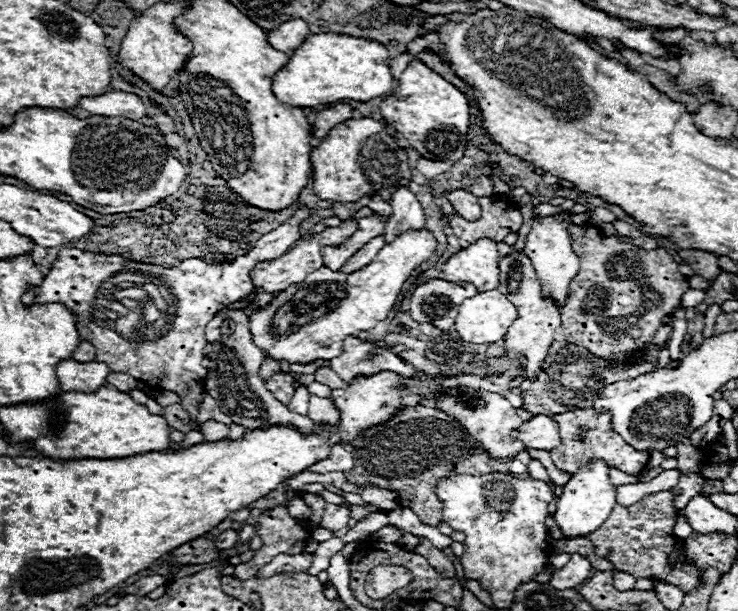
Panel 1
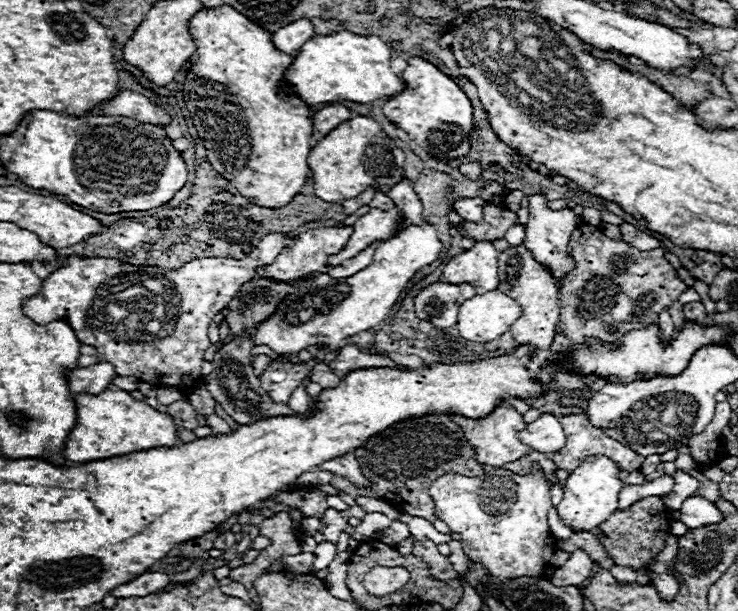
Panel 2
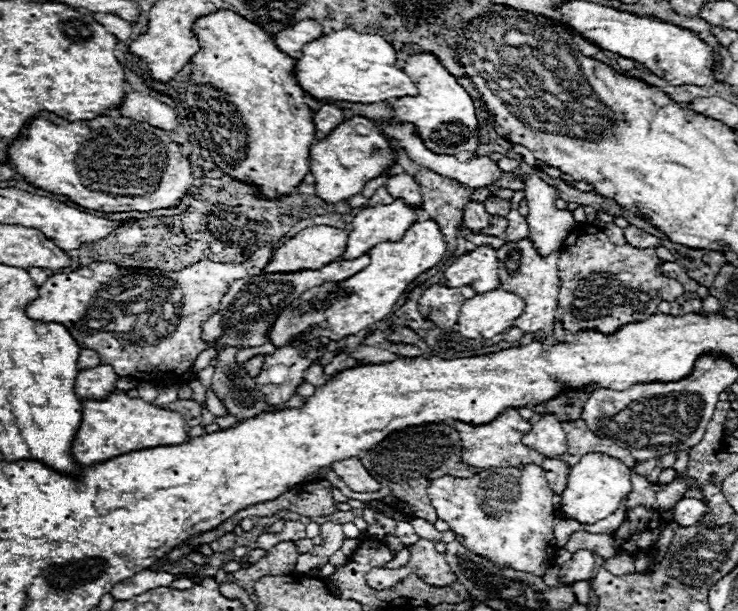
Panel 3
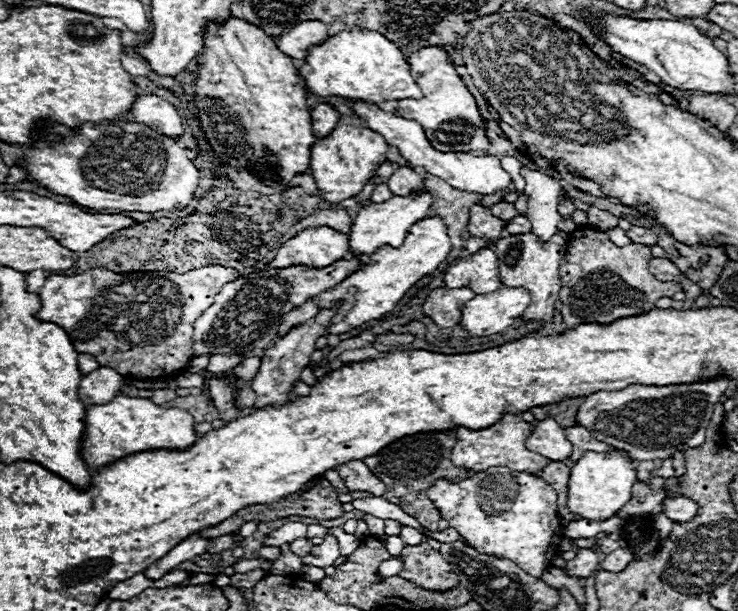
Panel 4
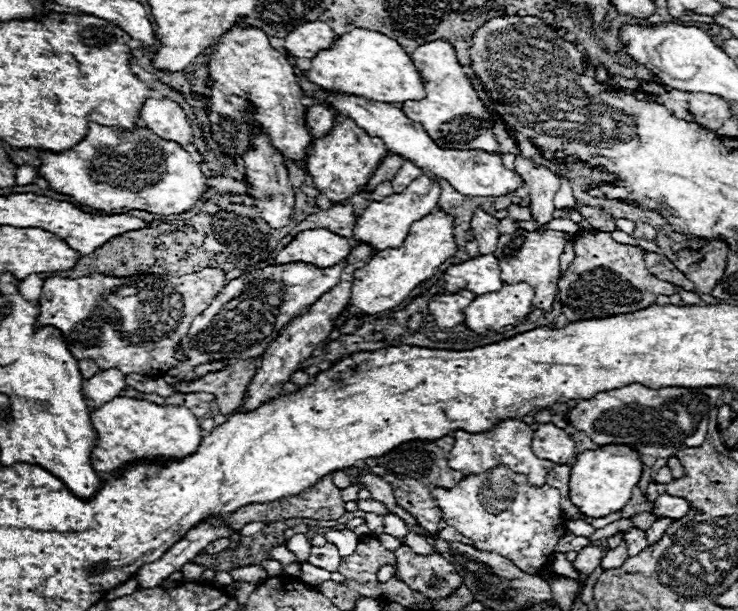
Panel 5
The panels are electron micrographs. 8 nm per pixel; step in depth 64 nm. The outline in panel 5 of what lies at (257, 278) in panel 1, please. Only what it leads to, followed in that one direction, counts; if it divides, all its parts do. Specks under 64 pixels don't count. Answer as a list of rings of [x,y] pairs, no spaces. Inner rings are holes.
[[[326,228],[304,230],[278,252],[272,264],[304,262],[318,268],[330,268],[346,260],[350,250],[352,250],[352,244],[348,238],[342,238]]]

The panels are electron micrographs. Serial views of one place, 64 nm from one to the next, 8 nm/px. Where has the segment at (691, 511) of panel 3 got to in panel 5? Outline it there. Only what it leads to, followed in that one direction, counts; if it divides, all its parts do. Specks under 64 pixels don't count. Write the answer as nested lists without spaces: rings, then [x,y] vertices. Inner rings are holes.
[[[660,494],[654,504],[656,504],[656,508],[654,508],[656,516],[664,516],[664,518],[672,518],[672,520],[686,516],[690,510],[688,500],[678,498],[678,496],[668,496],[668,494]]]

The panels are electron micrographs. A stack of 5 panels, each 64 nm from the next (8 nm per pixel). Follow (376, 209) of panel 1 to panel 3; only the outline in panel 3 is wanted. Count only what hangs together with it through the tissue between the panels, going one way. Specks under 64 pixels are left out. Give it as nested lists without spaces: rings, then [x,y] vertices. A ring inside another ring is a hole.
[[[382,186],[382,188],[378,188],[376,192],[374,192],[374,196],[370,198],[370,202],[368,202],[368,206],[378,206],[378,204],[382,204],[382,206],[386,206],[386,202],[392,202],[394,198],[388,194],[388,190]]]

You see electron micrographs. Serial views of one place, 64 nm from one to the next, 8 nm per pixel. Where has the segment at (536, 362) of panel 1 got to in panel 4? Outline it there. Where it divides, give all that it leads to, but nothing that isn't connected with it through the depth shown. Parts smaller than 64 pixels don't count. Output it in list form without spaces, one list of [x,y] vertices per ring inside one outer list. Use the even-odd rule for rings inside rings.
[[[518,234],[508,236],[496,242],[494,252],[498,256],[500,264],[500,280],[504,286],[524,286],[524,290],[530,290],[530,306],[526,308],[526,314],[522,314],[522,320],[534,320],[534,322],[552,322],[554,318],[554,304],[558,302],[560,292],[560,274],[558,274],[558,262],[562,254],[566,252],[568,234],[554,234],[548,244],[542,244],[538,236],[534,234]]]

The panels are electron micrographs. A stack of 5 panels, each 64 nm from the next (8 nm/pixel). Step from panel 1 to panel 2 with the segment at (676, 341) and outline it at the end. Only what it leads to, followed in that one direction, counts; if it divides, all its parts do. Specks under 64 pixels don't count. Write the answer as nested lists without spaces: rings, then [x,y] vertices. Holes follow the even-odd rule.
[[[678,301],[673,302],[672,306],[669,309],[669,314],[675,326],[674,332],[672,334],[672,339],[676,338],[678,332],[686,323],[686,318],[683,313],[683,305],[680,304]]]

